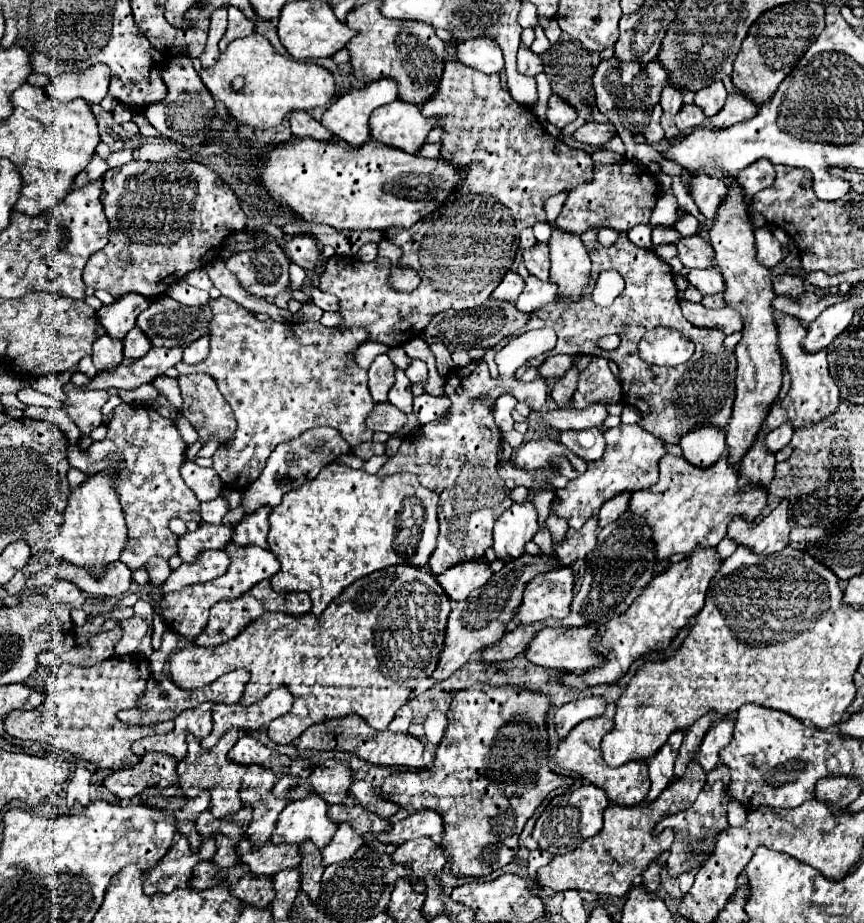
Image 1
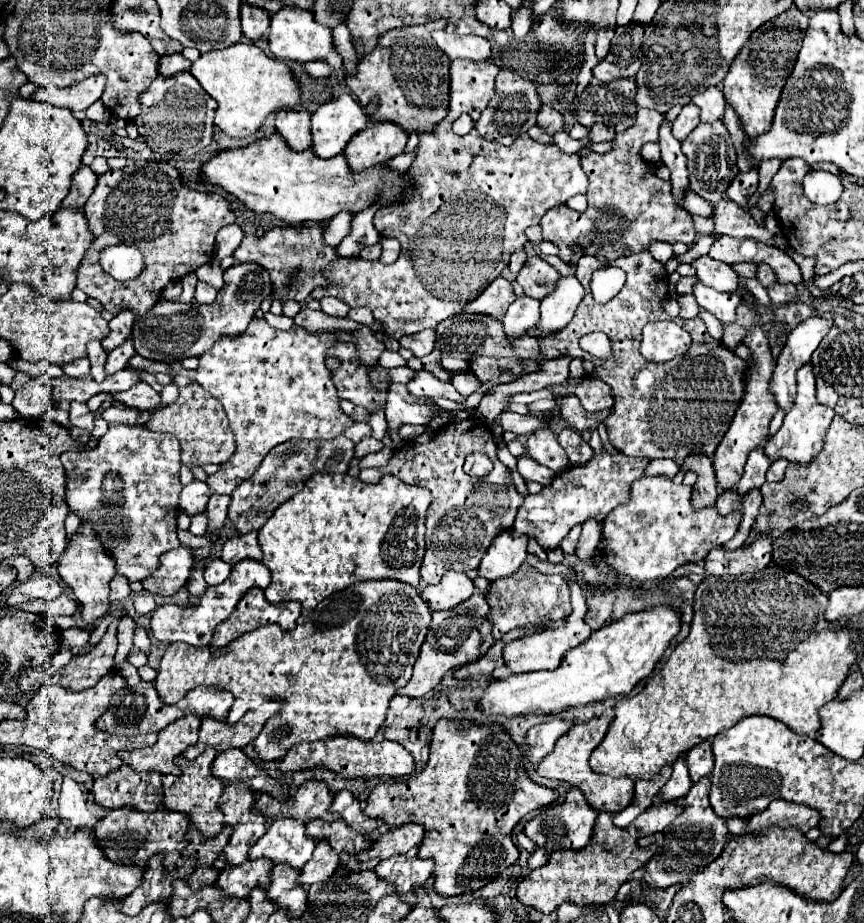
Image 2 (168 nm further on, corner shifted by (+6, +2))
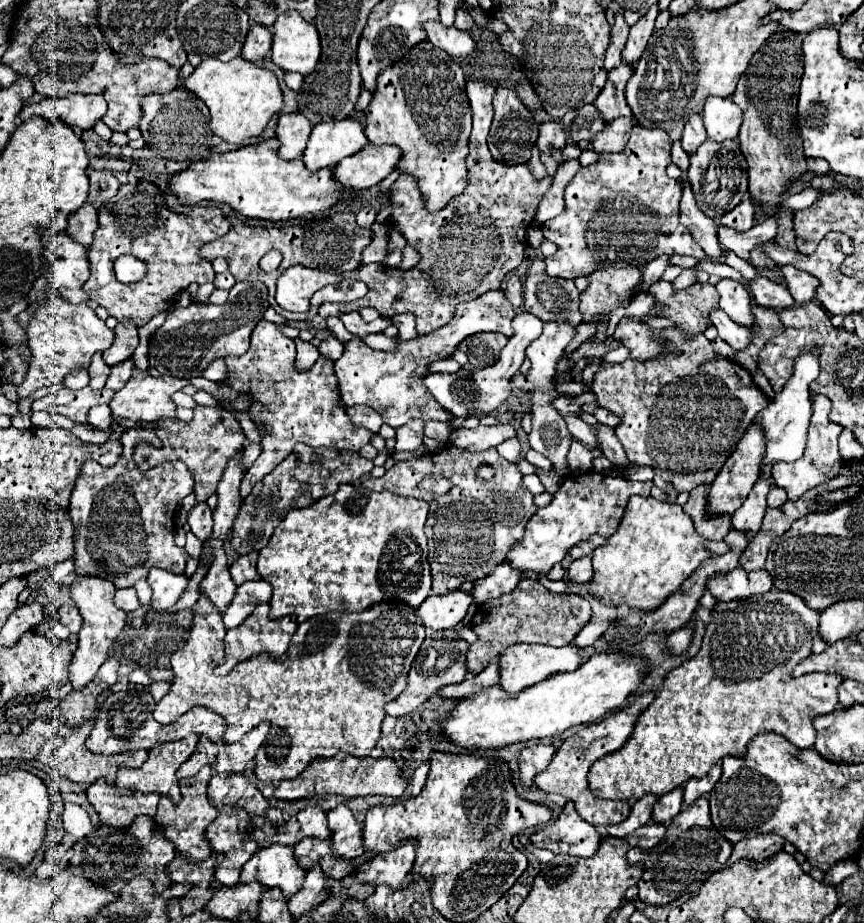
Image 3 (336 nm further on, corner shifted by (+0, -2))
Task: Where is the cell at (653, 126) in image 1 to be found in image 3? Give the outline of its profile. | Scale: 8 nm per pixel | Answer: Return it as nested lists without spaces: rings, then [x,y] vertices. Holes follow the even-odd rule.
[[[635,124],[633,132],[631,132],[631,138],[627,142],[627,146],[617,152],[617,154],[599,154],[599,160],[595,164],[589,164],[585,168],[581,168],[575,178],[567,184],[565,188],[565,212],[557,218],[551,218],[547,220],[545,224],[541,224],[541,232],[547,240],[555,242],[557,244],[557,252],[553,256],[547,256],[545,258],[545,270],[547,270],[547,276],[555,276],[555,278],[567,278],[567,280],[575,280],[577,276],[589,276],[589,272],[595,272],[599,268],[607,268],[607,266],[617,266],[617,268],[625,268],[625,266],[645,266],[647,262],[663,256],[663,254],[687,254],[687,256],[693,256],[697,260],[703,260],[705,258],[705,252],[699,244],[695,244],[693,236],[687,232],[687,228],[683,228],[679,224],[679,196],[681,196],[681,186],[677,180],[669,178],[667,176],[667,166],[671,164],[671,144],[667,142],[667,134],[661,130],[661,128],[643,128],[639,124]]]

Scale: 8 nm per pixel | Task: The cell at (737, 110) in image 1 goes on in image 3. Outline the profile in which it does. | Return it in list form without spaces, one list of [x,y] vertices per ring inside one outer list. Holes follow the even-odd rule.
[[[705,140],[695,154],[691,154],[689,182],[695,194],[695,202],[701,212],[713,220],[719,220],[725,212],[731,212],[747,194],[747,162],[739,150],[739,142],[725,140],[721,144]]]

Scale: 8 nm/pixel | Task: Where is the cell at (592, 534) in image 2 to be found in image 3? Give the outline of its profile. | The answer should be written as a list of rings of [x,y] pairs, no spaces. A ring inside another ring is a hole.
[[[581,558],[579,562],[573,562],[567,570],[567,580],[573,584],[585,584],[591,580],[591,576],[593,576],[593,568],[589,558]]]

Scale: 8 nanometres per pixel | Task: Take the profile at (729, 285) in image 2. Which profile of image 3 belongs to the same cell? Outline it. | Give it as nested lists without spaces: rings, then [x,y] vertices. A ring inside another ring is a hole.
[[[721,280],[717,284],[717,292],[721,294],[721,302],[719,302],[721,310],[727,316],[731,316],[733,322],[745,328],[755,326],[755,318],[751,314],[751,294],[745,284],[735,280]]]

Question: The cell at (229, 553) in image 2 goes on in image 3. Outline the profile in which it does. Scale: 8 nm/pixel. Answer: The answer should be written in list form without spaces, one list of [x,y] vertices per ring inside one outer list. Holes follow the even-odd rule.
[[[251,552],[251,554],[247,554],[247,556],[239,556],[239,558],[229,566],[233,582],[235,582],[237,586],[241,586],[241,584],[247,582],[247,580],[259,580],[259,574],[257,574],[255,566],[257,566],[257,552]]]

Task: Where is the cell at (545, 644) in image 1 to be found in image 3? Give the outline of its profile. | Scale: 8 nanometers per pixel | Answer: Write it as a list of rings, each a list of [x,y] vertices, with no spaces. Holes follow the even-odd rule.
[[[515,644],[501,652],[499,656],[499,686],[505,692],[517,694],[523,688],[529,688],[537,682],[543,682],[547,676],[553,676],[553,672],[573,672],[579,668],[579,660],[585,654],[585,650],[569,644],[563,648],[553,648],[545,644]]]

